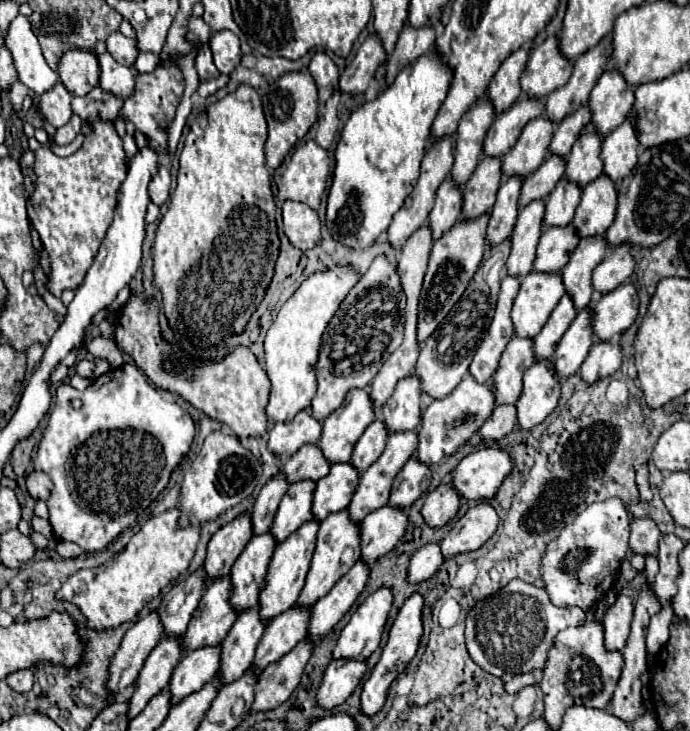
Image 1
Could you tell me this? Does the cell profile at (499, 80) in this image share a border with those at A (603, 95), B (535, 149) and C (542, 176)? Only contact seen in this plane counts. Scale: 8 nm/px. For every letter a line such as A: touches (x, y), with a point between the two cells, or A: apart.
A: apart
B: apart
C: apart

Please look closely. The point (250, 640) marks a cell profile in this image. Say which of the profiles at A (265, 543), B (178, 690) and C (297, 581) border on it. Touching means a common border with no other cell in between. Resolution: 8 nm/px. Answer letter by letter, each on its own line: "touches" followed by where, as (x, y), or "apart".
A: touches (247, 609)
B: touches (219, 658)
C: touches (259, 615)

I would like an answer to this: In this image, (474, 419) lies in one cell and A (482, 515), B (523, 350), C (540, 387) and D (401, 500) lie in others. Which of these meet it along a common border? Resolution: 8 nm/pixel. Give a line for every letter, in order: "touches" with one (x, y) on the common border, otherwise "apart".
A: apart
B: touches (493, 393)
C: apart
D: touches (421, 462)

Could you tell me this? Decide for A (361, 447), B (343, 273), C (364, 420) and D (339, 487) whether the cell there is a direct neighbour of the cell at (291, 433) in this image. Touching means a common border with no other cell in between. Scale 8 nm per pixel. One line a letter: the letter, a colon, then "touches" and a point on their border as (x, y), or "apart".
A: apart
B: touches (293, 417)
C: touches (321, 432)
D: apart

